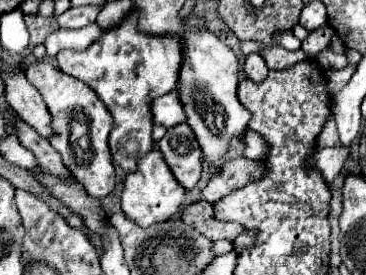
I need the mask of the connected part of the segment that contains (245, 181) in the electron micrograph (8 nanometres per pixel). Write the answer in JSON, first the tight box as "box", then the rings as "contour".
{"box":[203,159,267,203],"contour":[[[233,159],[231,163],[225,163],[217,175],[209,179],[209,185],[203,189],[203,199],[209,203],[219,201],[221,197],[249,185],[249,181],[259,181],[265,175],[267,163],[253,161],[253,159]]]}

